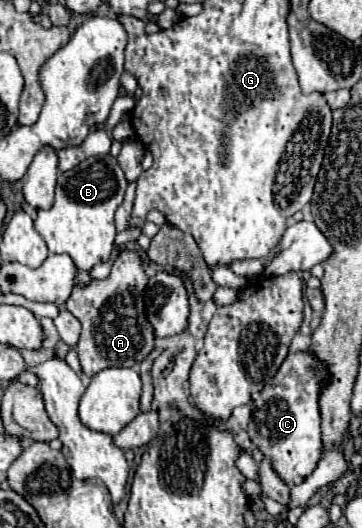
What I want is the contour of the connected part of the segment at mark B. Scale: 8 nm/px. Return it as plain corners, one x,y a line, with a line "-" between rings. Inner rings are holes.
112,155
90,157
78,167
60,173
54,205
48,211
38,211
34,221
36,231
44,237
50,253
68,253
76,267
84,271
92,269
96,263
108,261
116,239
114,213
124,201
126,185
124,171

